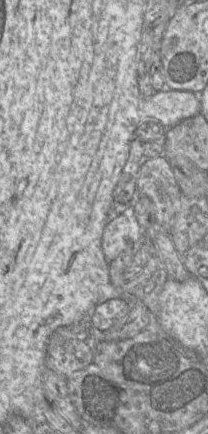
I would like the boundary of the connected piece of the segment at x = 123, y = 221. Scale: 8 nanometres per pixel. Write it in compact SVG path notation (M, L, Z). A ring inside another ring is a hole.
M133 207L108 221L102 235L102 251L107 262L116 259L126 248L138 245L144 235L134 215Z

